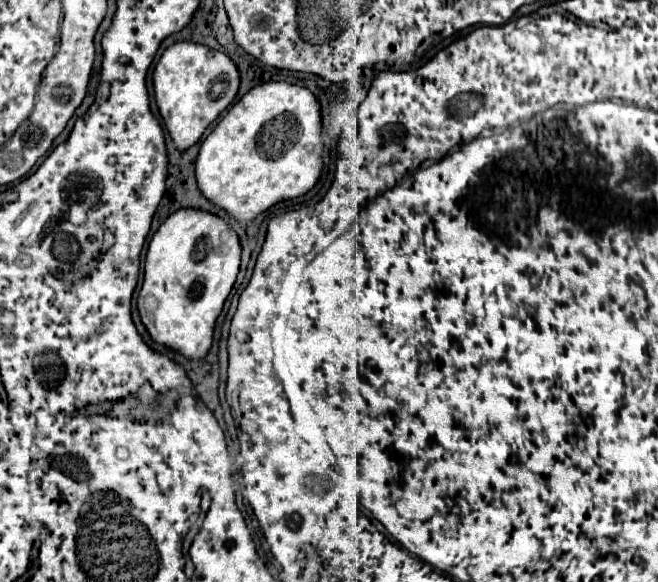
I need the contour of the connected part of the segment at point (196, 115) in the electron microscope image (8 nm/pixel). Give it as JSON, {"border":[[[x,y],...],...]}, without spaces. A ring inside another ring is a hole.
{"border":[[[188,41],[166,49],[154,69],[152,81],[158,111],[178,151],[186,151],[200,141],[206,127],[234,101],[240,85],[238,69],[224,53]]]}

